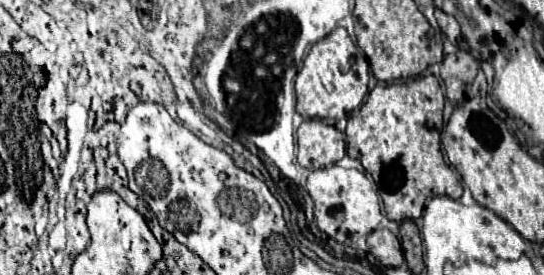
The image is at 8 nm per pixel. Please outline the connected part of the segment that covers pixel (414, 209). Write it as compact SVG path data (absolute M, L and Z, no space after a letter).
M420 76L412 82L402 82L402 84L378 84L374 90L370 90L366 104L348 120L346 126L348 154L360 160L364 170L372 174L374 182L378 184L388 220L394 222L418 220L422 216L422 208L428 198L450 196L458 200L462 196L460 178L444 162L442 148L440 148L440 126L444 124L442 108L444 108L444 92L438 84L438 78Z

